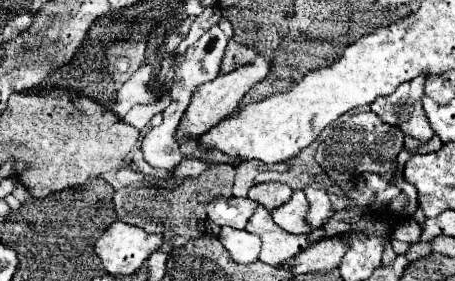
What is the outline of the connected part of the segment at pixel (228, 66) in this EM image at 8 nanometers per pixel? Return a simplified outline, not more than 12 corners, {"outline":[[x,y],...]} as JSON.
{"outline":[[230,39],[220,73],[230,73],[256,59],[256,51]]}

